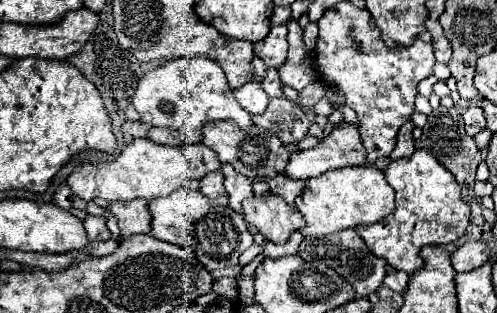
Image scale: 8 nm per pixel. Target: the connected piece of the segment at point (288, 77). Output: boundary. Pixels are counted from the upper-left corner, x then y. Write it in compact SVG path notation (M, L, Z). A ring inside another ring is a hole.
M286 62L280 70L280 78L284 84L292 86L294 90L302 90L312 82L312 68L308 64L290 64Z

